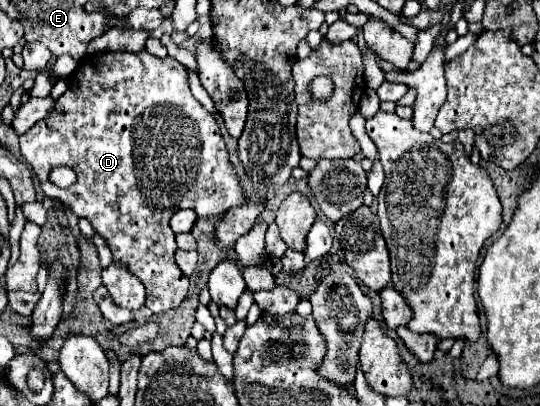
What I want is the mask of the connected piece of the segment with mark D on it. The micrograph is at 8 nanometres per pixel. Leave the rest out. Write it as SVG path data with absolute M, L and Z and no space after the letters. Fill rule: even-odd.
M104 51L104 53L96 53L96 55L86 55L84 59L78 61L78 67L76 71L70 75L70 79L66 79L68 83L68 89L62 97L56 99L54 103L54 109L42 119L38 121L28 133L24 133L24 137L20 137L20 153L22 157L28 161L28 165L34 169L38 181L40 181L40 189L46 197L56 197L60 199L64 205L68 205L78 217L84 217L92 223L92 227L96 229L96 233L100 233L112 255L114 255L114 263L120 263L124 265L132 275L136 275L144 287L146 287L146 307L158 315L158 313L164 313L164 311L170 311L174 307L178 307L184 299L186 299L186 293L188 293L188 277L184 277L184 273L180 273L176 261L174 261L174 253L176 253L176 241L174 241L174 233L168 225L170 217L178 211L178 209L192 209L197 214L198 218L201 217L214 217L214 215L222 215L224 209L230 209L230 207L236 207L236 205L242 205L246 195L244 195L244 189L238 181L238 175L236 175L236 169L234 165L230 163L228 159L228 151L226 151L226 145L224 145L224 139L222 139L222 133L220 133L220 127L214 119L214 115L210 115L196 99L194 95L190 93L190 85L188 85L188 69L184 65L180 65L176 59L172 57L166 57L166 59L160 59L160 57L154 57L150 55L148 51L140 51L140 53L128 53L128 51ZM60 165L66 165L70 169L74 169L76 173L76 183L66 187L66 189L60 189L56 185L52 185L48 181L48 173L52 167L60 167Z

